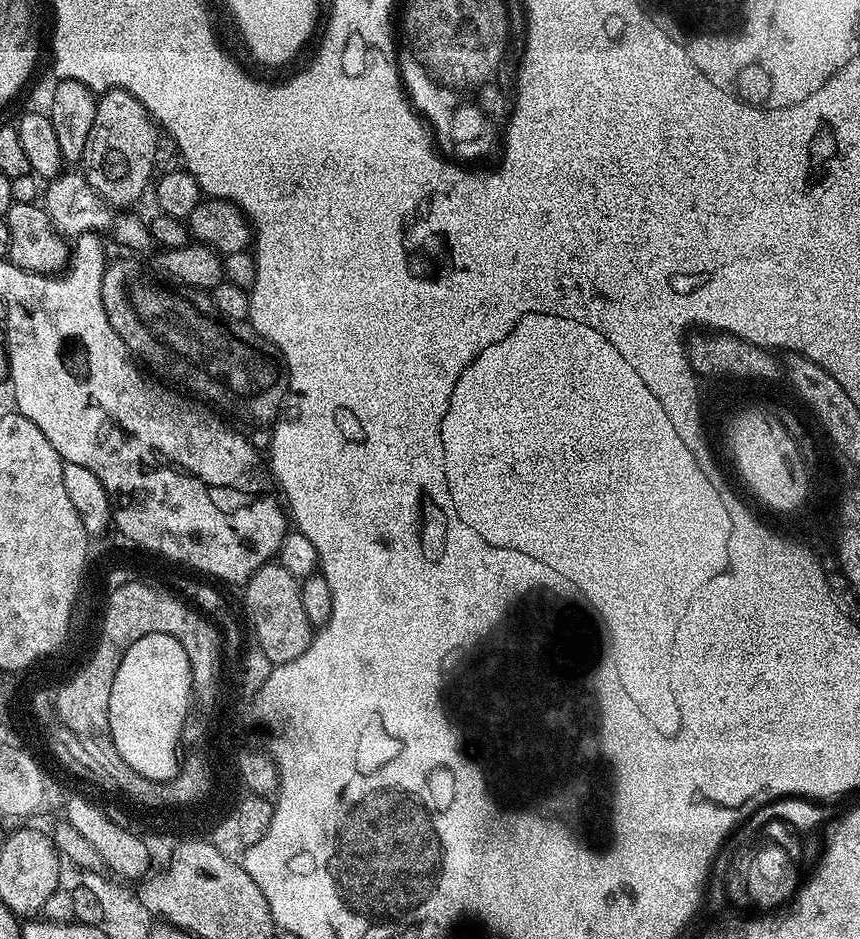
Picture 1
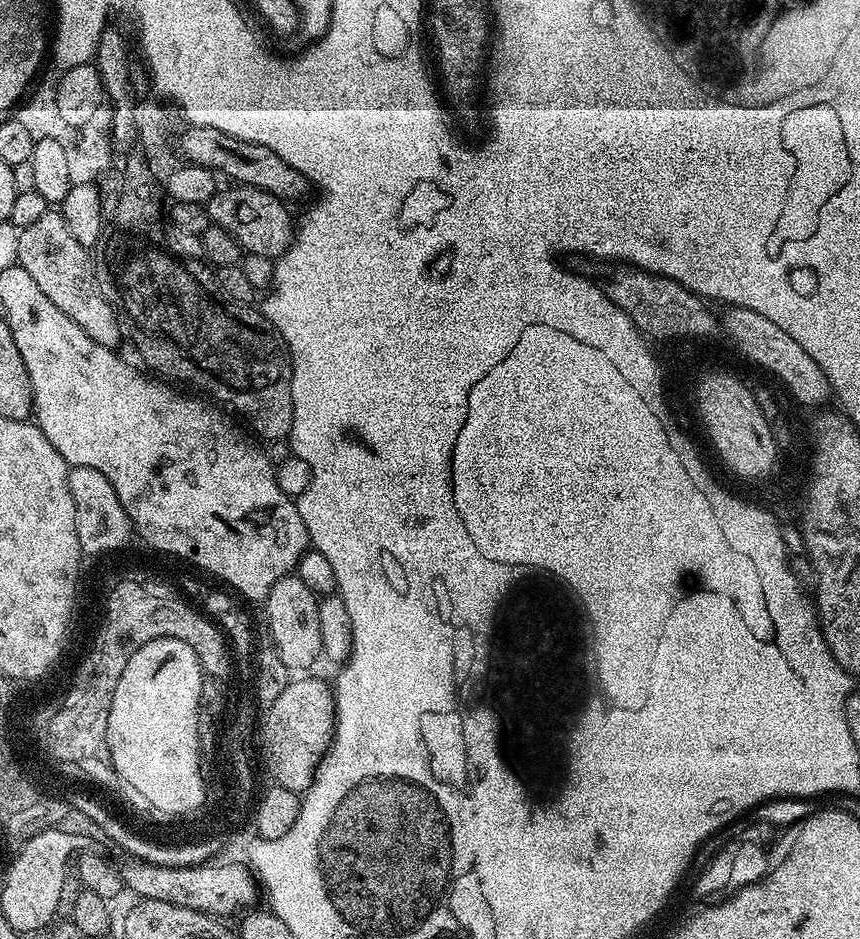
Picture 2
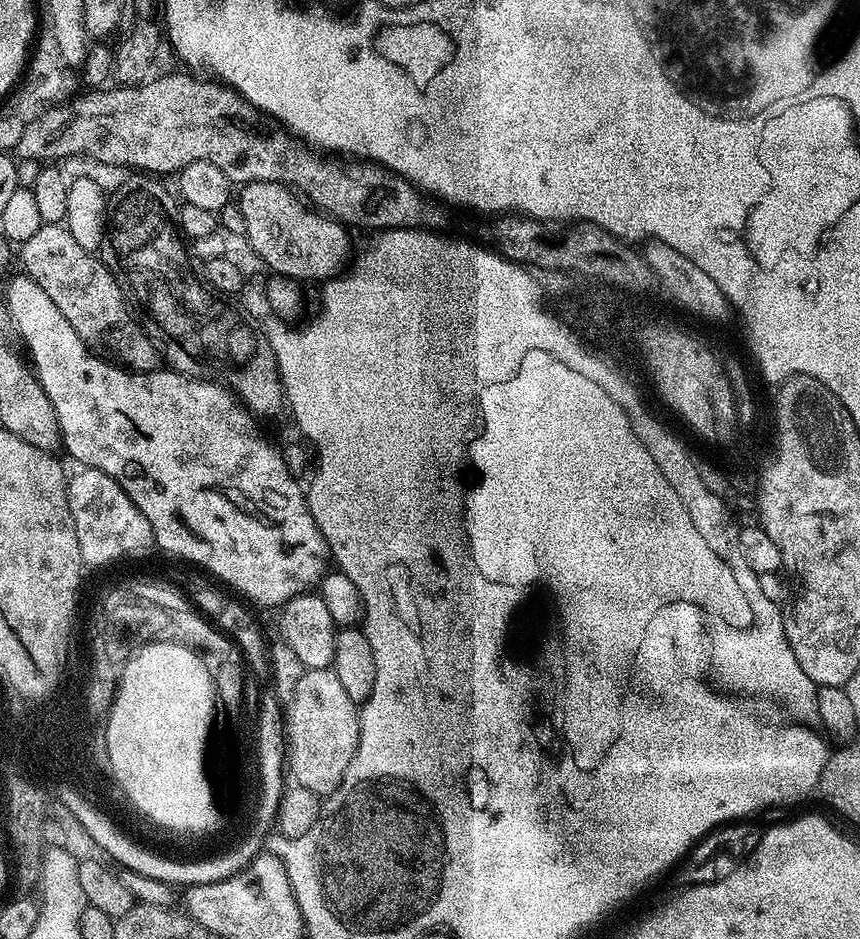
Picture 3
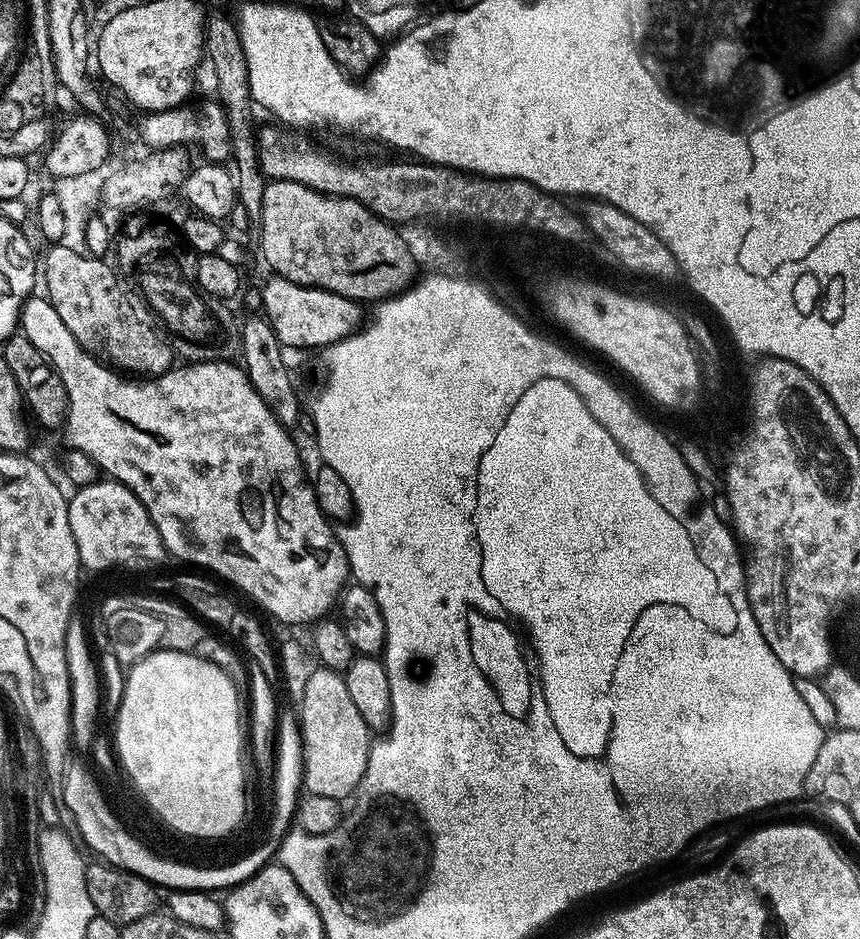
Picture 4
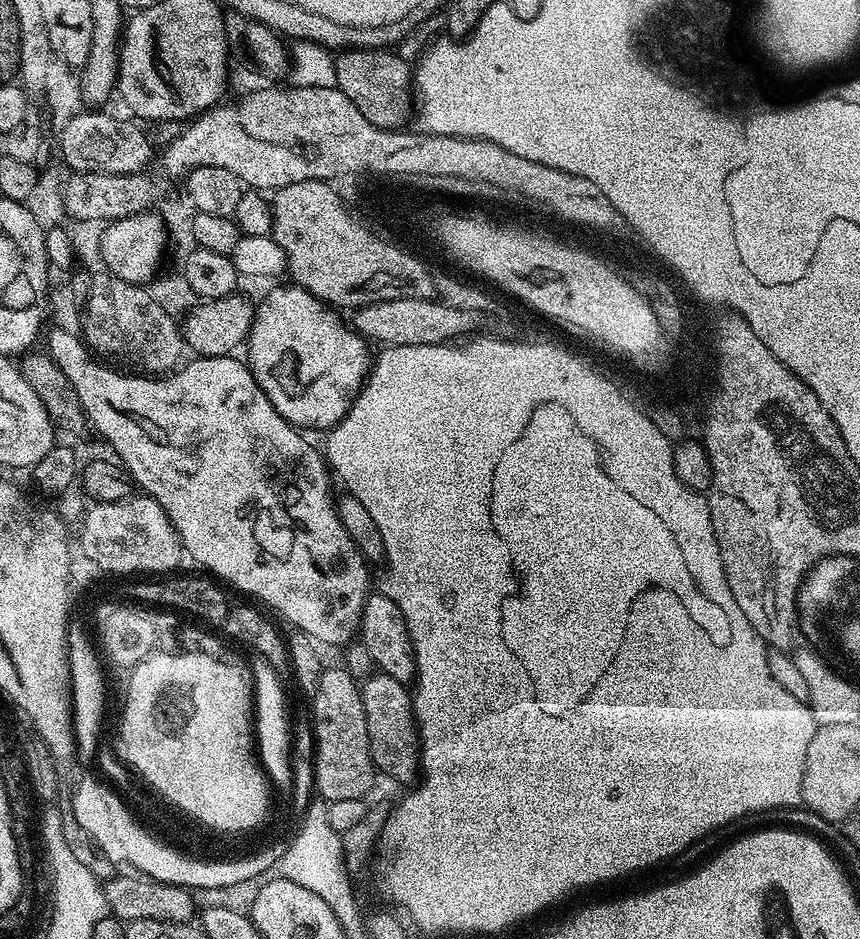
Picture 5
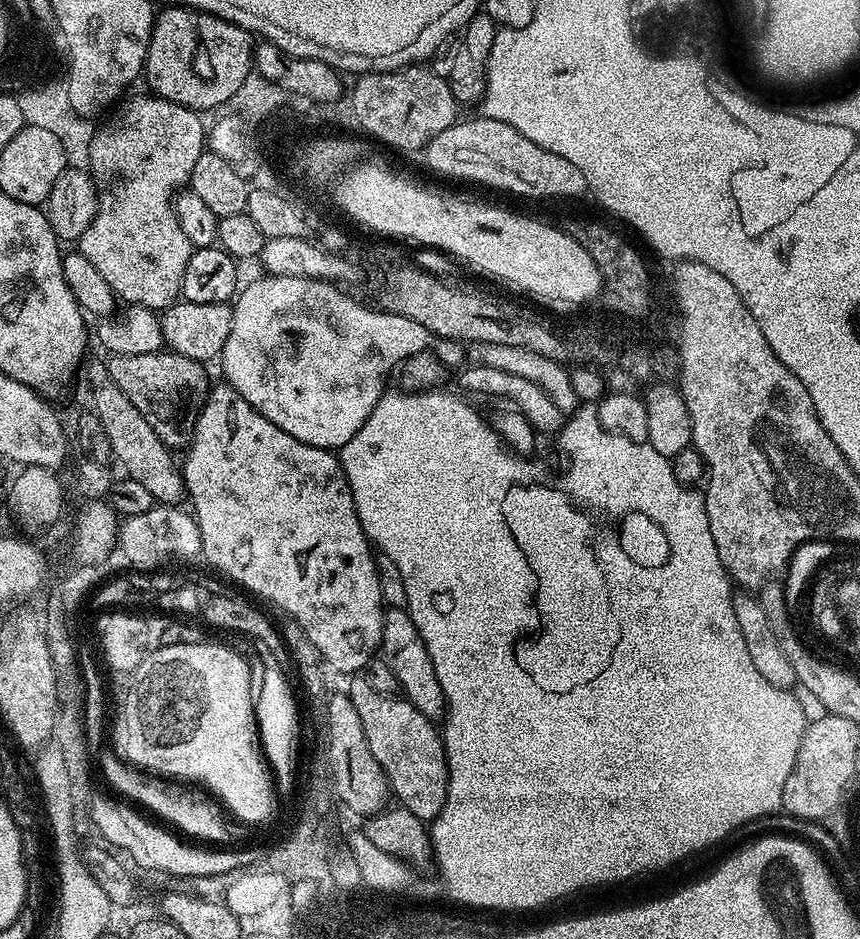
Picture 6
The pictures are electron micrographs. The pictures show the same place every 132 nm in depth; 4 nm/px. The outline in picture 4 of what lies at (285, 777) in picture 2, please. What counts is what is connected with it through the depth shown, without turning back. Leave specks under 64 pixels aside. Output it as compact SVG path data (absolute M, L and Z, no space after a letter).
M317 667L316 672L310 674L310 682L306 682L306 694L302 694L298 708L303 740L303 787L314 795L347 801L358 782L362 782L362 774L366 774L370 729L346 691L343 675L330 668Z

